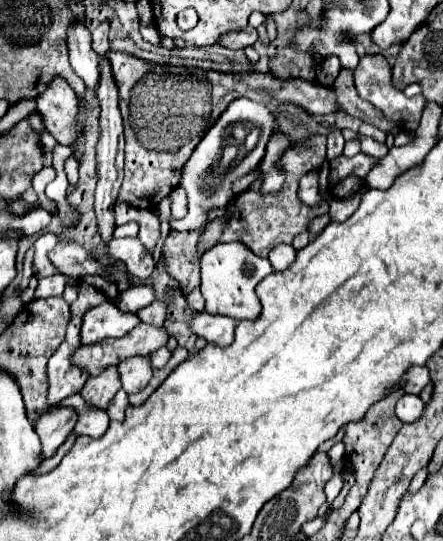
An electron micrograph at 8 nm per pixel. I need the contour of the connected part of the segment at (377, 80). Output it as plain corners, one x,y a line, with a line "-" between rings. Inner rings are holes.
366,54
366,56
360,58
360,62
354,70
354,84
356,84
356,90
360,92
360,98
364,98
364,100
372,102
374,106
378,106
388,120
392,120
394,124
398,124
406,132
418,130
420,114
422,114
426,98
422,94
414,96
414,98
406,98
398,88
394,88
390,64
382,54

